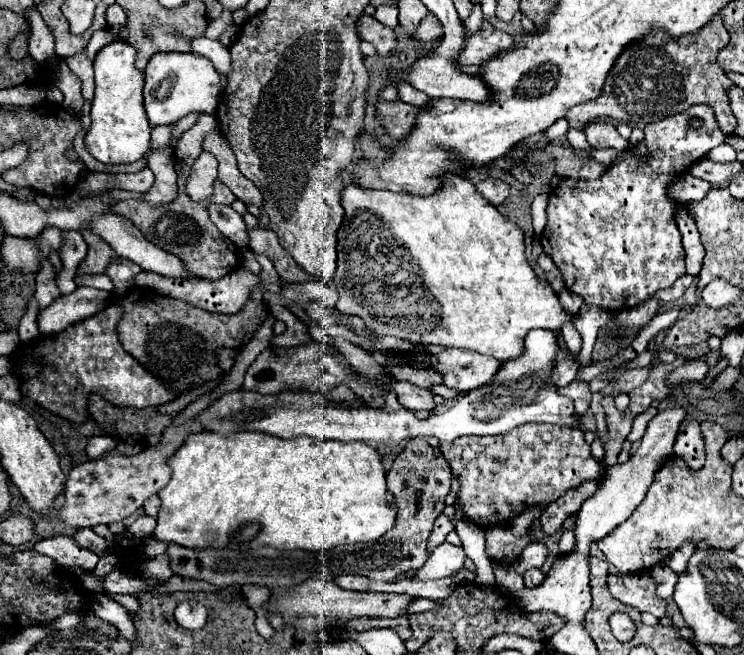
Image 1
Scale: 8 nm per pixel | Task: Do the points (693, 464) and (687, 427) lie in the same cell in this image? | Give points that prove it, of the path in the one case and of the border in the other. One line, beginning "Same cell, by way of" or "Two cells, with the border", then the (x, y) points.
Same cell, by way of (700, 462), (701, 452)

